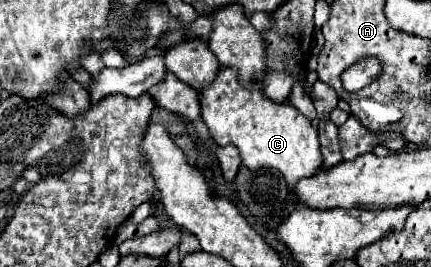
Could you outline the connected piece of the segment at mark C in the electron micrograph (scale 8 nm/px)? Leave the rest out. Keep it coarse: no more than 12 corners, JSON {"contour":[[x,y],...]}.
{"contour":[[221,67],[199,91],[211,137],[289,187],[315,175],[317,129]]}

